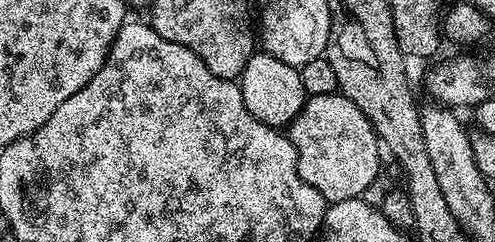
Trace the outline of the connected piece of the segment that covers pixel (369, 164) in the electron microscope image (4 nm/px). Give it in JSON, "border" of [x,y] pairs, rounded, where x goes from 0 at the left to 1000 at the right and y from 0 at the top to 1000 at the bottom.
{"border":[[[687,380],[626,393],[604,479],[584,512],[580,550],[600,616],[598,702],[604,727],[653,806],[659,839],[671,843],[729,814],[737,777],[770,719],[774,628],[754,512],[705,401]]]}

